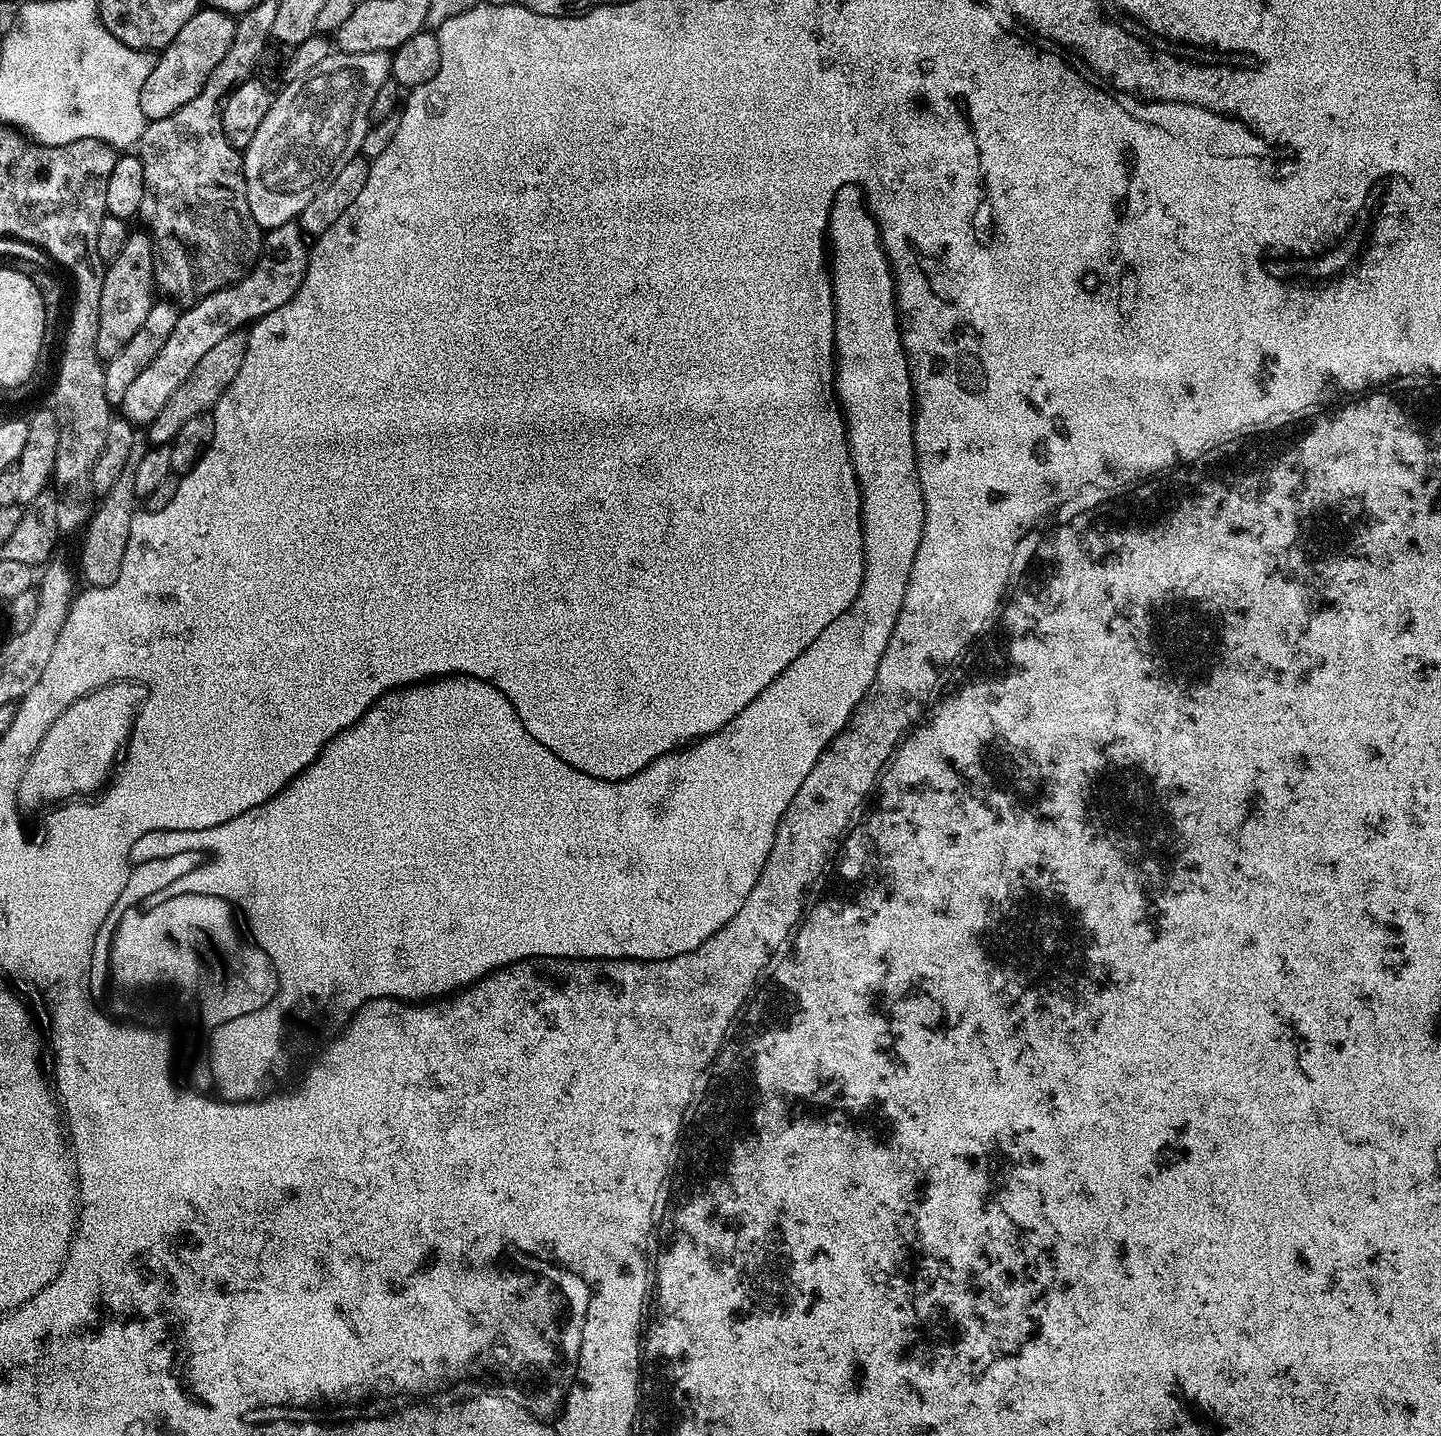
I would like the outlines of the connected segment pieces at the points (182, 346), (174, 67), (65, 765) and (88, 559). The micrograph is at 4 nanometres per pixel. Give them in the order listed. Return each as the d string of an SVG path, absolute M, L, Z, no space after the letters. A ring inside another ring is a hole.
M299 223L283 224L271 229L266 236L267 251L257 260L248 275L243 276L227 288L220 288L216 292L211 292L209 296L199 297L193 308L188 308L185 312L183 309L177 315L170 338L166 338L166 346L162 346L162 350L158 350L154 362L150 362L150 366L146 366L146 370L142 370L142 374L138 374L138 378L134 378L134 383L126 389L126 398L122 398L122 402L118 406L119 411L124 411L123 419L133 426L151 424L154 418L158 418L158 414L162 414L162 406L166 406L166 402L170 402L170 394L174 394L174 390L178 390L178 386L182 386L182 382L186 382L186 378L190 378L194 366L198 366L198 362L202 362L204 355L210 351L210 346L222 342L222 338L226 338L226 334L247 329L253 322L270 314L270 310L278 310L278 306L286 306L286 302L290 302L290 298L294 298L298 286L304 284L310 251L309 245L307 243L304 245L304 240L306 241L306 236Z
M211 6L201 7L174 34L174 38L157 55L154 70L150 70L150 78L146 78L146 86L142 86L142 114L145 121L166 118L174 114L174 110L182 110L190 98L198 98L202 86L206 86L206 78L210 78L210 70L222 62L226 50L230 50L230 42L234 42L236 20L229 13Z
M113 682L104 688L95 688L90 694L78 697L66 710L62 710L62 714L54 718L54 726L50 726L42 742L38 742L38 750L34 750L34 754L28 759L28 765L22 774L22 782L18 782L17 805L25 813L26 811L36 812L43 804L56 806L61 802L71 801L73 798L87 797L84 796L87 792L98 791L99 793L109 783L107 782L108 775L111 774L116 759L119 756L121 759L125 751L132 728L136 724L140 706L147 696L148 689L143 683Z
M147 435L134 436L122 474L115 479L114 486L110 487L109 492L95 505L92 517L83 529L84 545L80 548L80 568L84 571L85 578L92 583L89 585L93 589L102 590L115 584L122 574L122 558L126 558L126 542L130 538L130 522L138 508L138 497L134 494L134 478L149 447Z

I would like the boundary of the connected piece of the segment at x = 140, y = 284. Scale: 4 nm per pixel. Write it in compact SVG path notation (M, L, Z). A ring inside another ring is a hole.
M133 231L129 235L126 246L122 246L122 251L118 253L118 258L107 261L104 269L102 303L98 305L98 342L96 343L96 353L100 355L101 361L104 362L112 360L114 354L118 354L118 350L122 350L122 346L126 346L126 342L130 342L130 338L134 338L134 333L141 328L142 322L146 322L146 314L150 314L154 303L152 271L158 268L158 260L156 264L155 258L152 257L154 245L151 236L143 231L140 232Z

